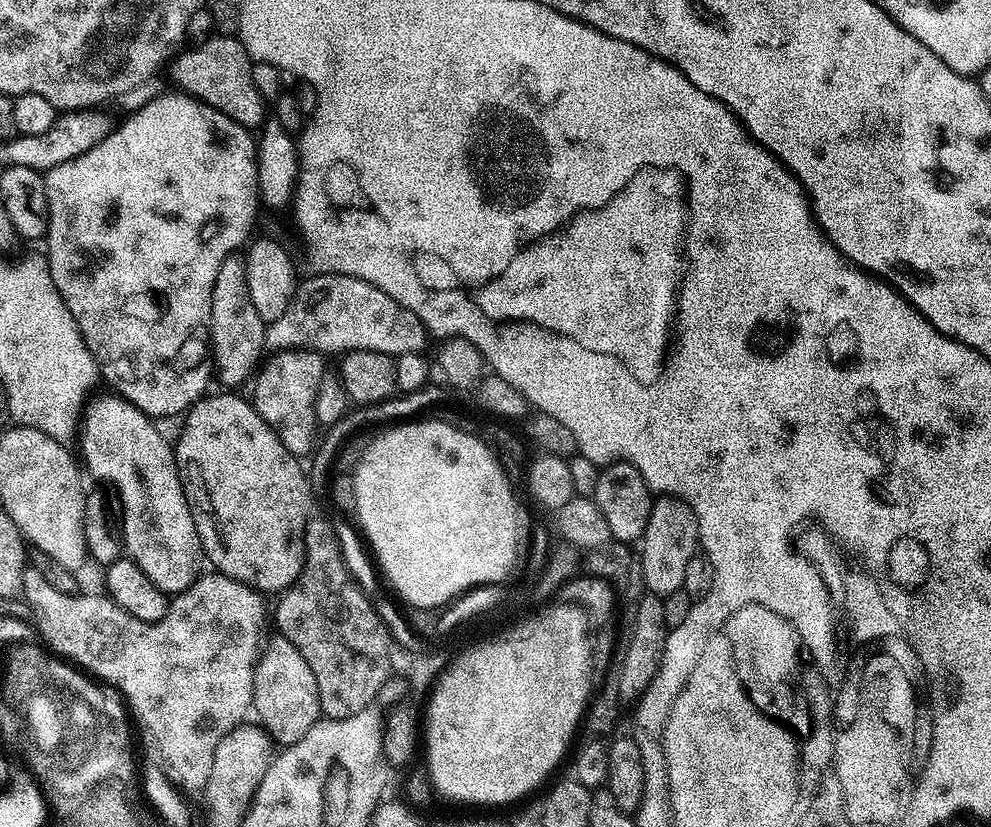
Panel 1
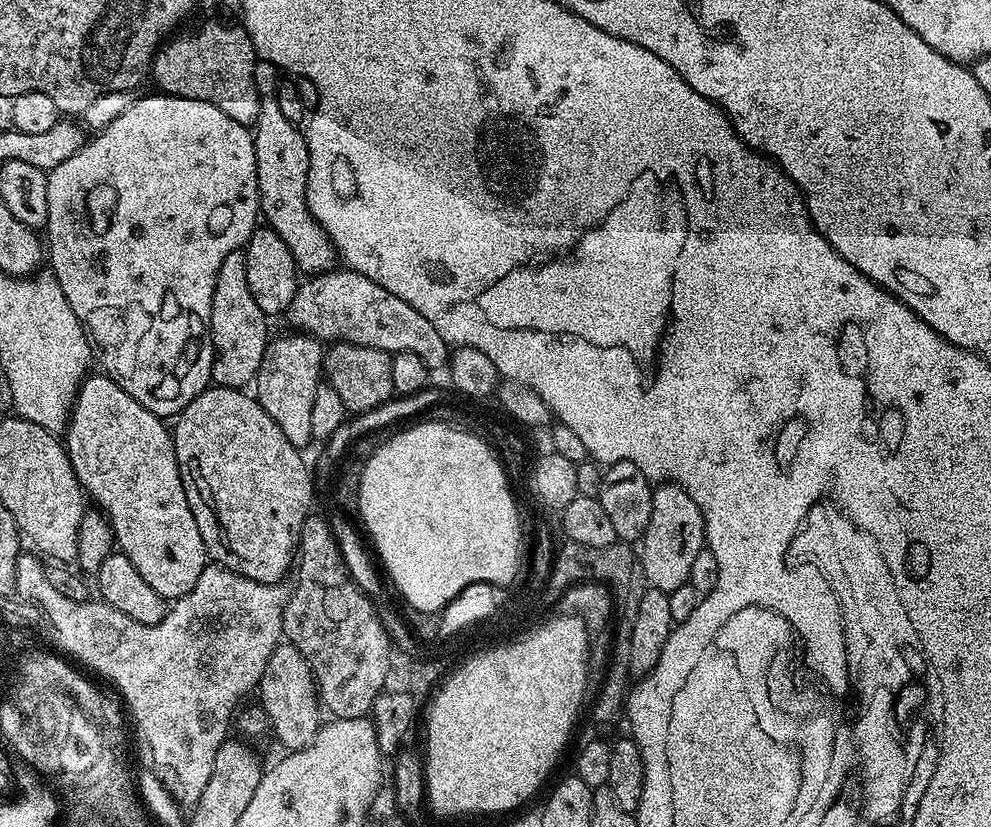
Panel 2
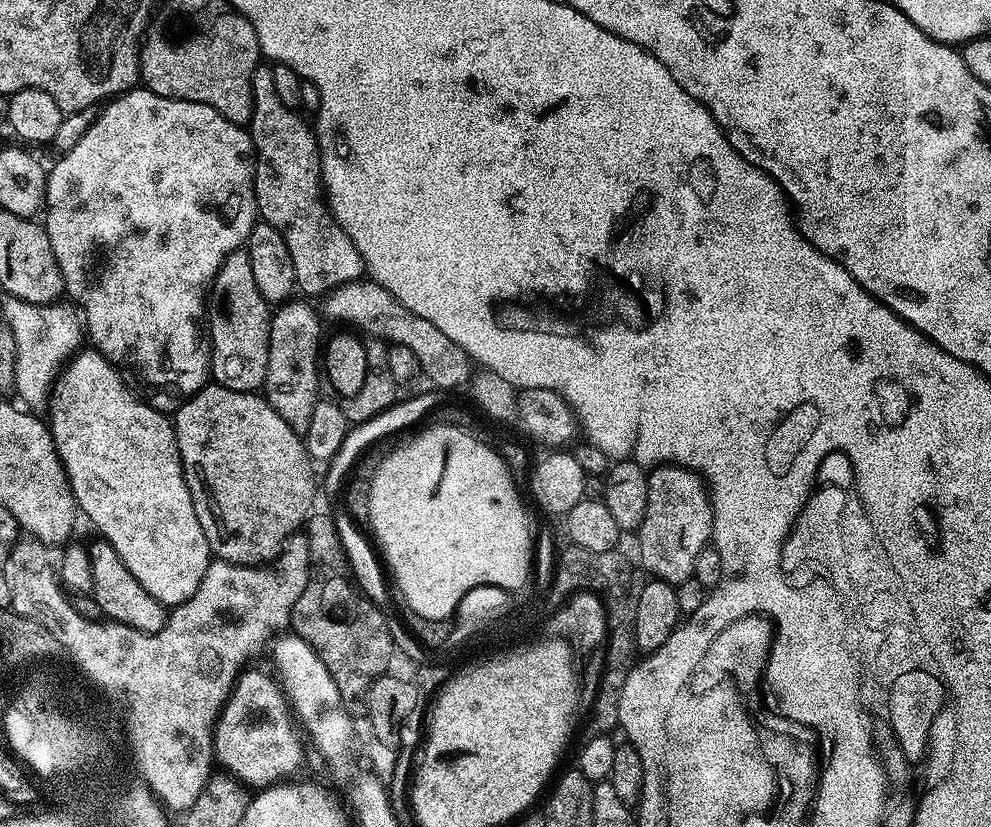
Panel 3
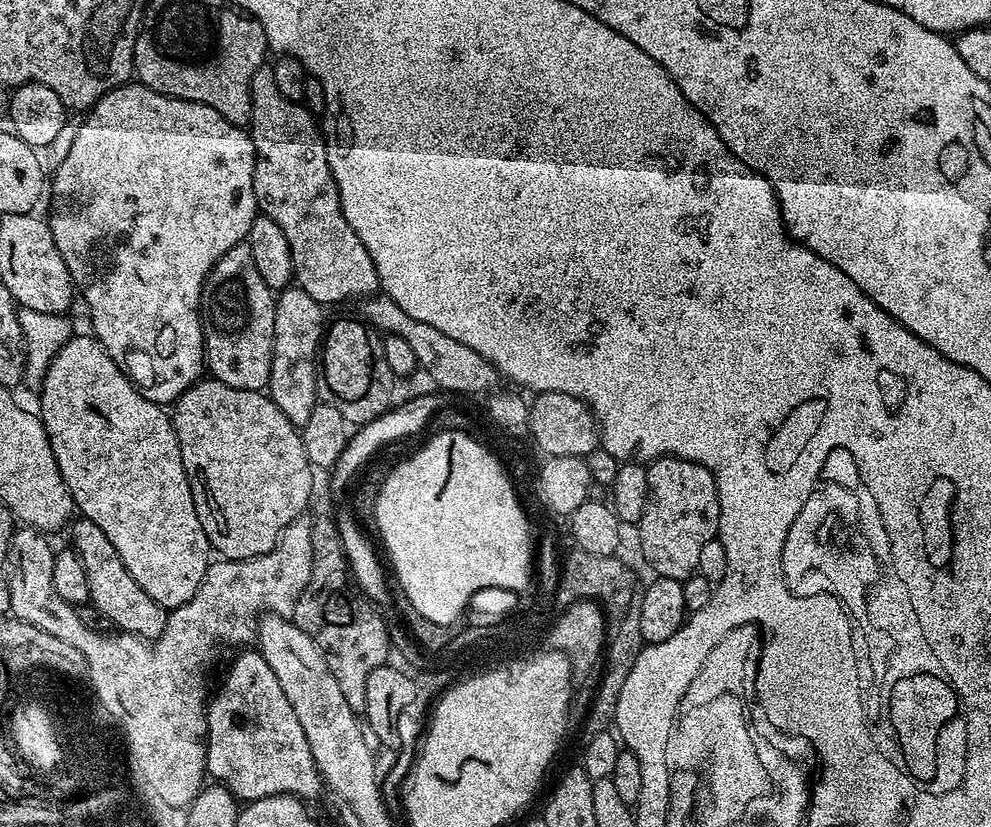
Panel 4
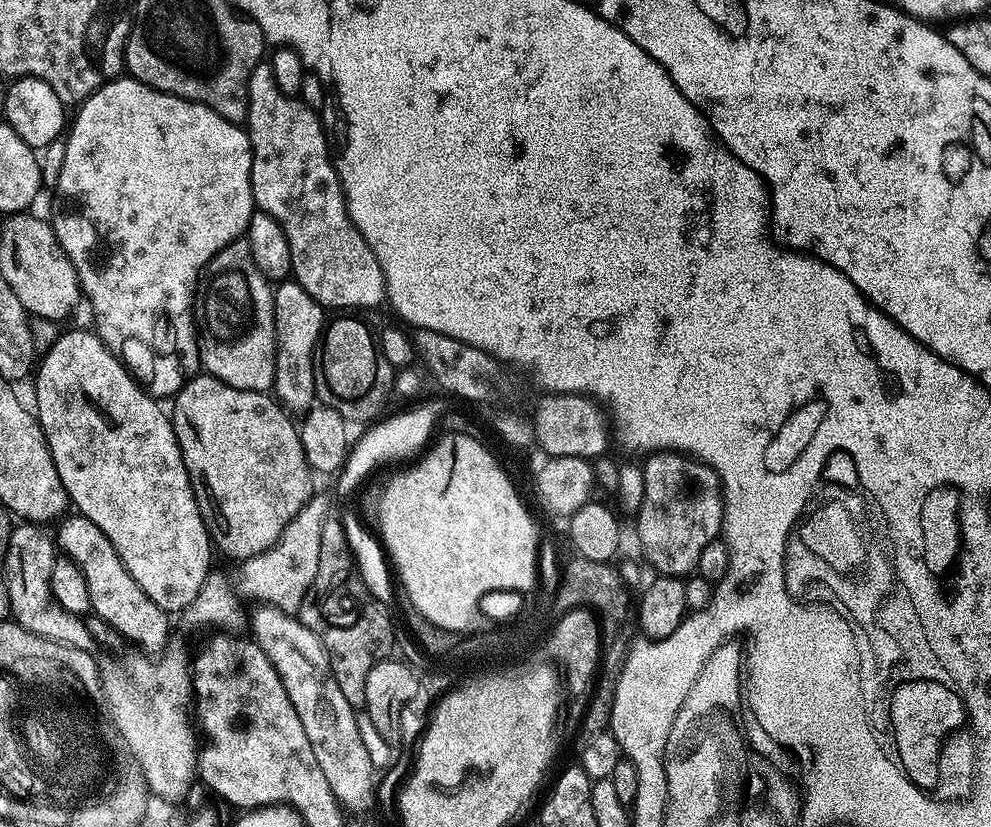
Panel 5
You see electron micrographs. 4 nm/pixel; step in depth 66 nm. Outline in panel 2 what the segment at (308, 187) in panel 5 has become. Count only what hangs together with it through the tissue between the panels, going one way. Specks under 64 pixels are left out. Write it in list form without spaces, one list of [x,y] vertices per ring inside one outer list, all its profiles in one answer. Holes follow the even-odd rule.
[[[257,59],[254,66],[254,82],[260,92],[260,113],[254,125],[254,150],[256,151],[256,177],[258,178],[258,190],[260,191],[260,211],[267,227],[272,228],[290,246],[290,254],[294,254],[294,262],[297,269],[304,274],[319,274],[329,271],[332,263],[337,263],[336,249],[332,246],[332,240],[324,233],[319,223],[310,214],[306,202],[306,182],[308,181],[308,144],[304,141],[304,132],[297,125],[283,117],[282,109],[278,107],[274,89],[277,87],[277,65],[268,60]]]

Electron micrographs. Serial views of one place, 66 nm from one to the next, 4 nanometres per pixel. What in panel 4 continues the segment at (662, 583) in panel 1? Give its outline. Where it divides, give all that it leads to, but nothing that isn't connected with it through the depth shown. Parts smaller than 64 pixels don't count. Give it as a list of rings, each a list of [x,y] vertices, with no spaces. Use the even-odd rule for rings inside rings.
[[[662,456],[651,461],[647,465],[647,470],[648,501],[638,525],[640,548],[656,576],[683,582],[696,572],[698,553],[702,551],[702,546],[706,546],[706,542],[710,542],[717,535],[716,523],[720,517],[720,507],[716,483],[710,470],[706,470],[701,464],[695,464],[693,460],[679,460],[677,456]]]

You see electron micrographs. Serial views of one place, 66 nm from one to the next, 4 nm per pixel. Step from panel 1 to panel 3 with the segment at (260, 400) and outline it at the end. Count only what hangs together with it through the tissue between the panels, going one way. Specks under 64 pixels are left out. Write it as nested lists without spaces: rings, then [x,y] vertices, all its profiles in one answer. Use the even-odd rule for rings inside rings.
[[[285,302],[272,312],[272,325],[270,326],[270,342],[268,343],[268,365],[266,366],[266,378],[262,395],[278,414],[286,421],[290,430],[304,433],[310,426],[310,417],[314,414],[314,406],[318,399],[316,391],[322,388],[322,372],[318,367],[318,361],[322,356],[322,336],[320,340],[321,317],[306,304],[292,304]]]

